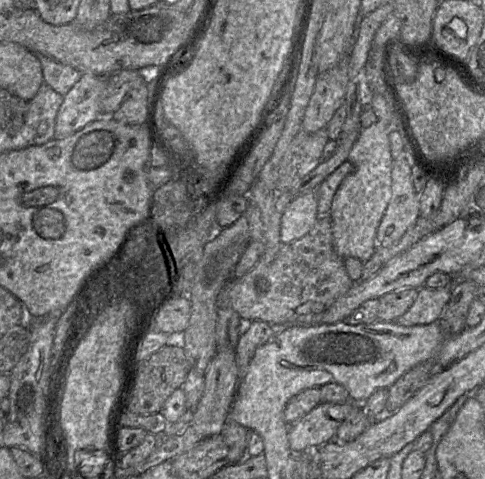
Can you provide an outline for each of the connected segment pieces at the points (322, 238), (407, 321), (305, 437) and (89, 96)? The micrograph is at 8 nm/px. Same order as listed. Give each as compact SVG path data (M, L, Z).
M330 217L318 219L301 239L280 244L272 261L259 260L254 268L238 279L230 279L217 296L217 309L231 307L244 323L266 322L276 329L311 326L312 317L326 310L353 285L344 260L334 249Z
M423 286L412 306L395 322L401 326L430 324L438 321L451 296L451 286L430 289Z
M352 401L345 404L320 403L303 418L290 424L288 440L293 453L313 452L333 441L351 409Z
M83 74L64 96L56 116L54 138L66 138L101 117L100 97L104 88L104 77Z

